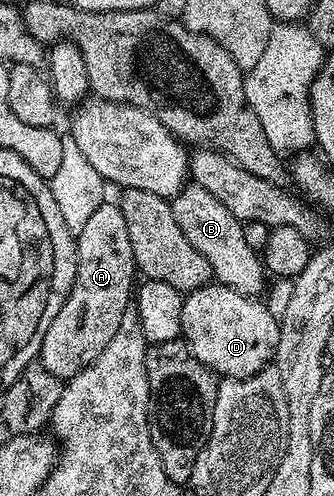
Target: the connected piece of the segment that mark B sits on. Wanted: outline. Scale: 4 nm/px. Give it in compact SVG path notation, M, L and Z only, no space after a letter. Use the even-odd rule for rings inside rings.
M186 186L174 199L170 200L173 217L177 217L177 225L181 225L181 233L189 237L189 245L209 261L212 276L222 286L233 289L242 295L262 296L265 268L260 252L249 249L245 242L243 223L213 197L204 187Z

